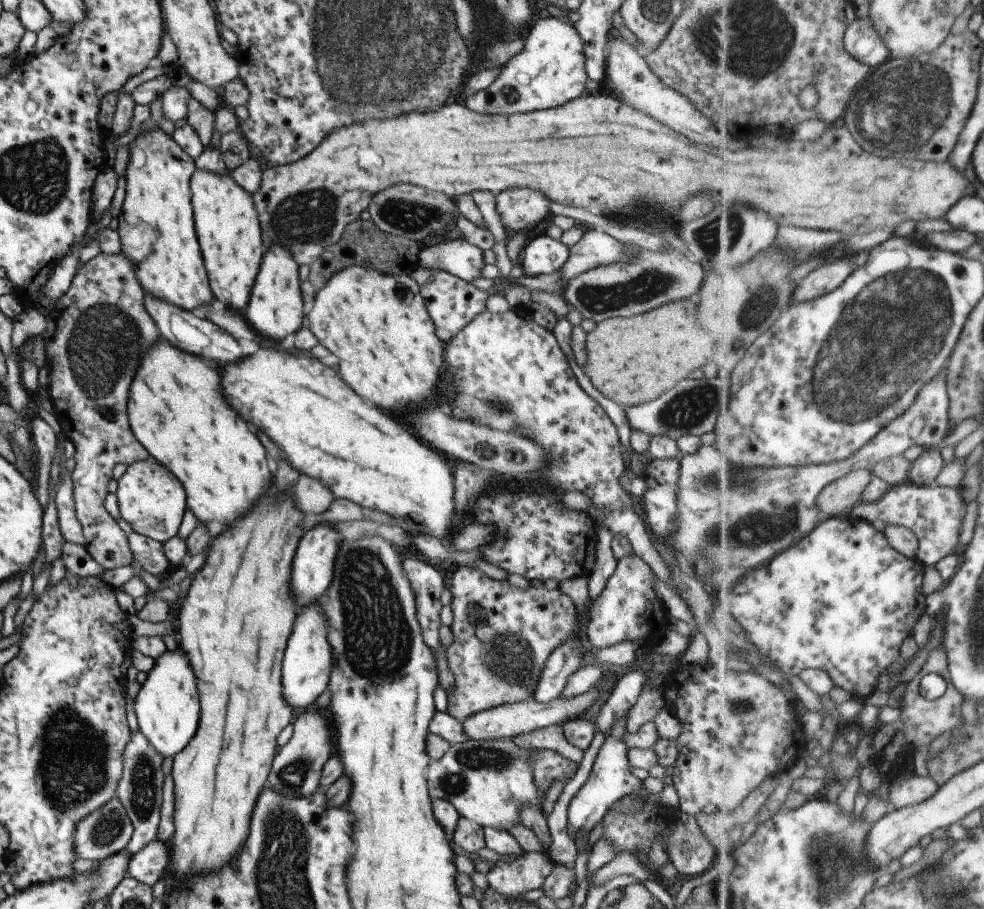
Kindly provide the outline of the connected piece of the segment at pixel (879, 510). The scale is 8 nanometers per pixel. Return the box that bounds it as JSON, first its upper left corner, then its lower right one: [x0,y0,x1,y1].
[850,482,967,566]

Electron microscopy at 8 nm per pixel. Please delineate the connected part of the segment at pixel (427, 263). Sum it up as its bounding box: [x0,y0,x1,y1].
[418,238,486,283]

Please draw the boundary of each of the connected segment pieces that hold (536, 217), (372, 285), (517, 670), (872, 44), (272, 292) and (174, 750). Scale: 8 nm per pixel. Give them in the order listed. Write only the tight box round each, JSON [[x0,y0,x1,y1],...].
[[494,188,550,234],[306,266,445,414],[445,565,578,721],[845,16,892,70],[245,244,303,342],[133,650,199,759]]

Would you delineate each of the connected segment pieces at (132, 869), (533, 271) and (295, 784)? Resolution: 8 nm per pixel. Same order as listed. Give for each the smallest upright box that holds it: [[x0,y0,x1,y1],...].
[[126,839,167,887],[519,234,568,276],[267,712,331,798]]

